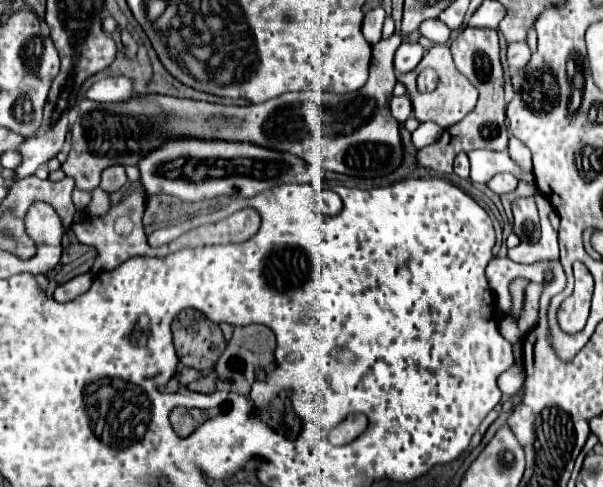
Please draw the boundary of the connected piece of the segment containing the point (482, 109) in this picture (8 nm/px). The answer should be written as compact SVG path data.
M464 28L458 38L450 44L456 68L478 88L478 104L476 108L458 124L454 124L452 134L446 130L442 136L422 148L416 156L418 164L424 168L432 168L444 174L452 172L452 162L458 152L470 152L476 148L486 150L506 150L508 146L508 130L506 130L506 102L504 102L504 72L500 64L500 46L498 46L498 32L492 28Z

